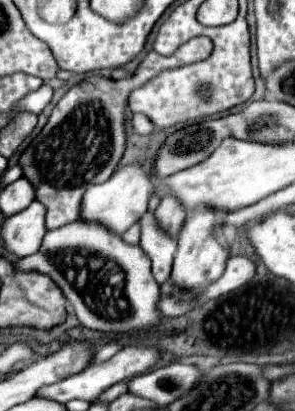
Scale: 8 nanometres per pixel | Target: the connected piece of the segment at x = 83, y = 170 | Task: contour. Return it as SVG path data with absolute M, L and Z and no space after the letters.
M193 37L191 41L183 43L171 57L163 57L155 51L147 53L137 71L127 79L115 81L103 75L91 75L67 91L63 101L55 105L47 125L19 159L23 175L29 177L35 187L37 201L47 207L47 229L57 229L65 223L77 221L85 189L105 181L117 169L127 143L125 107L129 93L165 69L191 65L195 63L193 59L207 59L211 51L213 43L209 37Z

